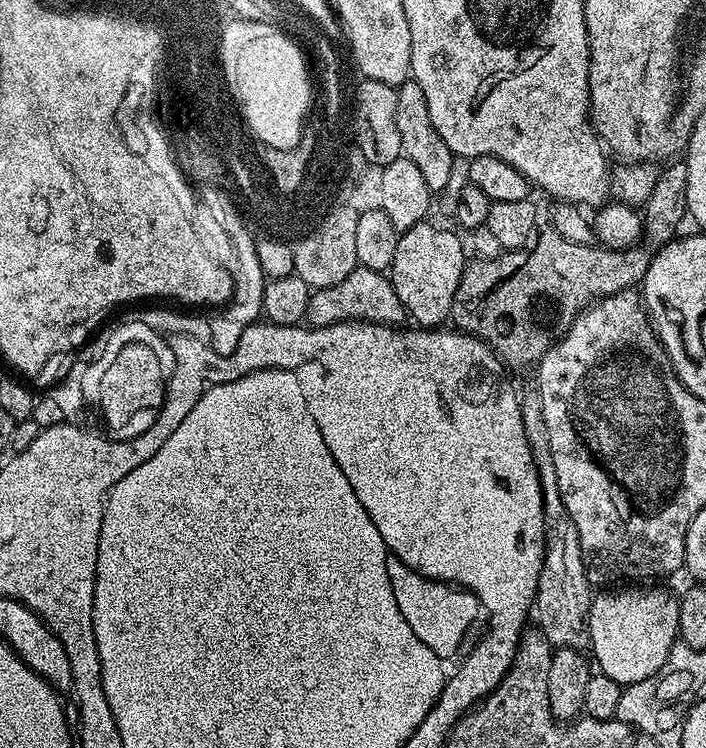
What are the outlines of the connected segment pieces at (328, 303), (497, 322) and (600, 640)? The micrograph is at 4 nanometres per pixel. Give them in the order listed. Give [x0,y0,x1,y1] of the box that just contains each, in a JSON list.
[[306,266,406,328],[458,162,688,369],[588,586,680,686]]

